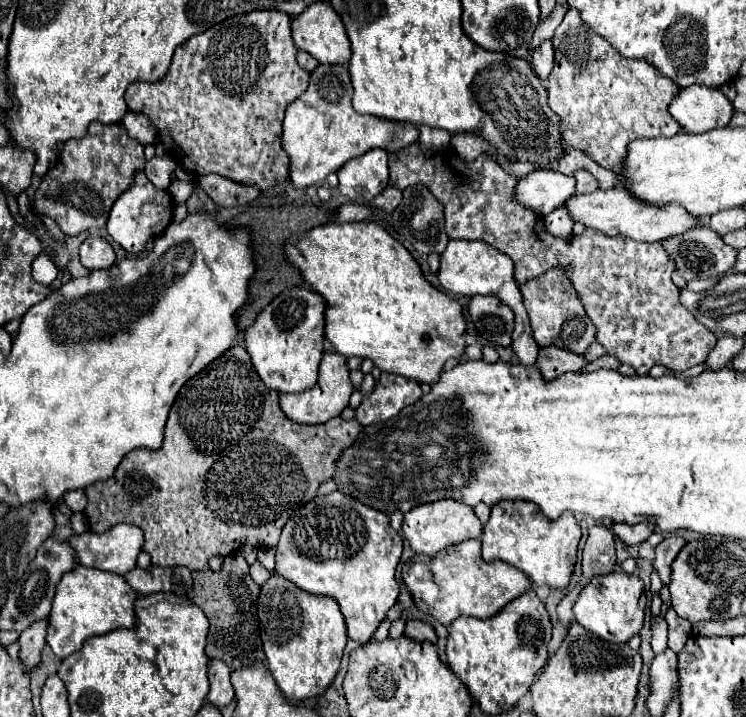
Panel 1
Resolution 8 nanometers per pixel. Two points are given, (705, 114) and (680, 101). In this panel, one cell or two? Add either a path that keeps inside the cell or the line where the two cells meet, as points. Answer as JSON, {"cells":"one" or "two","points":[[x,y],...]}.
{"cells":"one","points":[[690,110]]}

